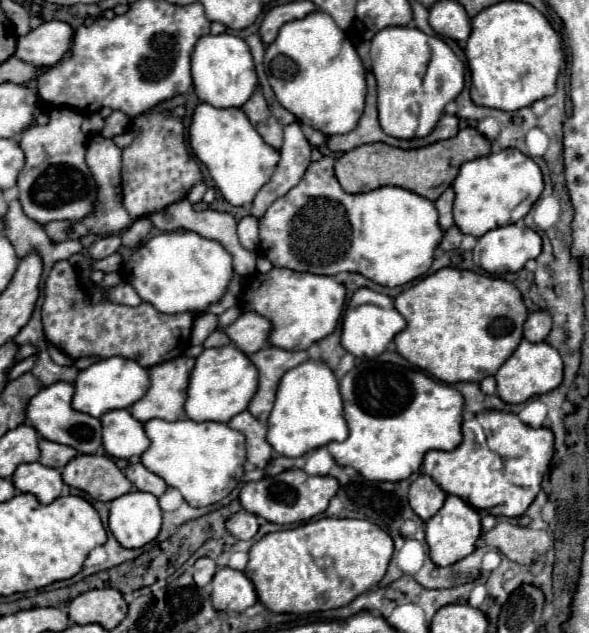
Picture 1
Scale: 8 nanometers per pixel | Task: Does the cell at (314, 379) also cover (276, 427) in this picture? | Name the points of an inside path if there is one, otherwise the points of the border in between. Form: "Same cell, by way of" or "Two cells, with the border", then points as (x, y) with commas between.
Same cell, by way of (300, 419)

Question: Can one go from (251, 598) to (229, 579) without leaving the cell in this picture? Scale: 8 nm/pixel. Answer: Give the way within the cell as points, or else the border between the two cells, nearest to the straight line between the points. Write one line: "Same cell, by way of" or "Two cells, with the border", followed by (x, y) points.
Same cell, by way of (247, 588)

